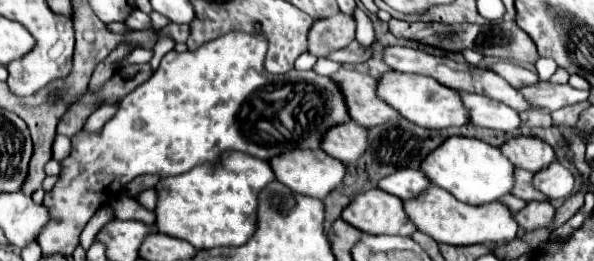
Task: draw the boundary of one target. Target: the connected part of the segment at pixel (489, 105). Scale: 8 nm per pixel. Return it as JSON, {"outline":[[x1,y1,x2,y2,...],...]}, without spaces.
{"outline":[[466,92,460,94,460,100,468,110,470,124,474,126,502,130,502,132,514,132,520,126,520,114,502,102]]}

